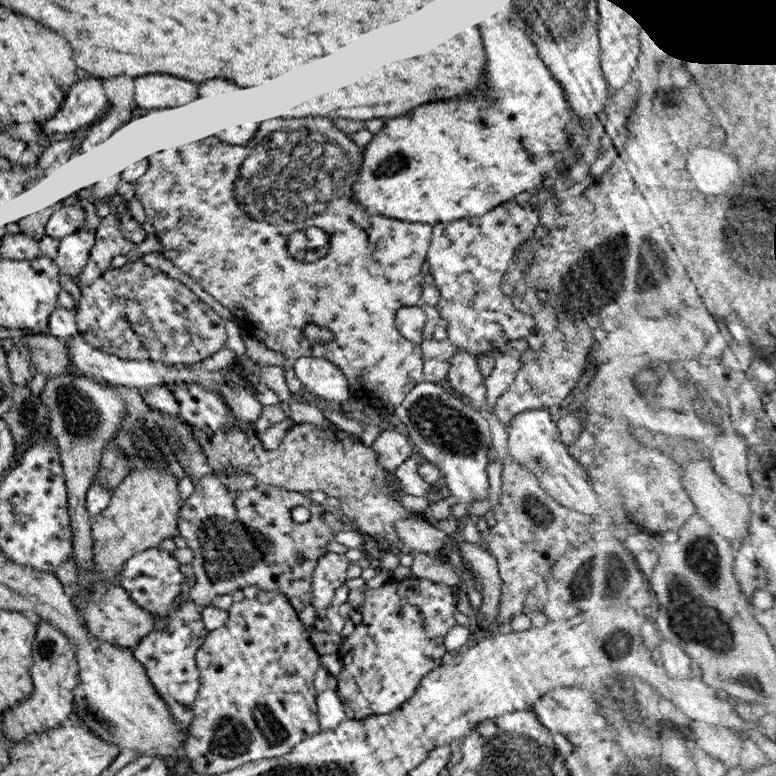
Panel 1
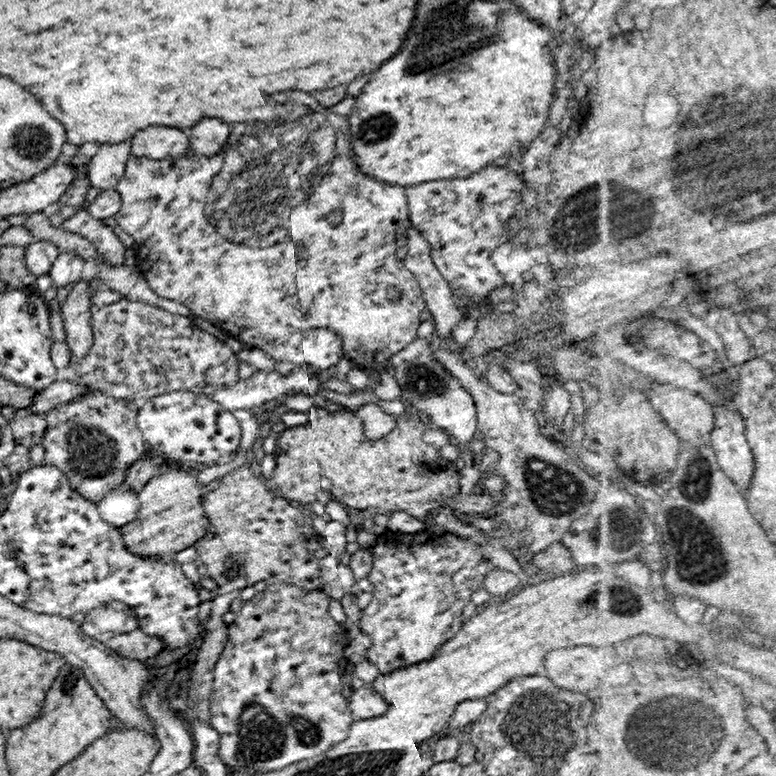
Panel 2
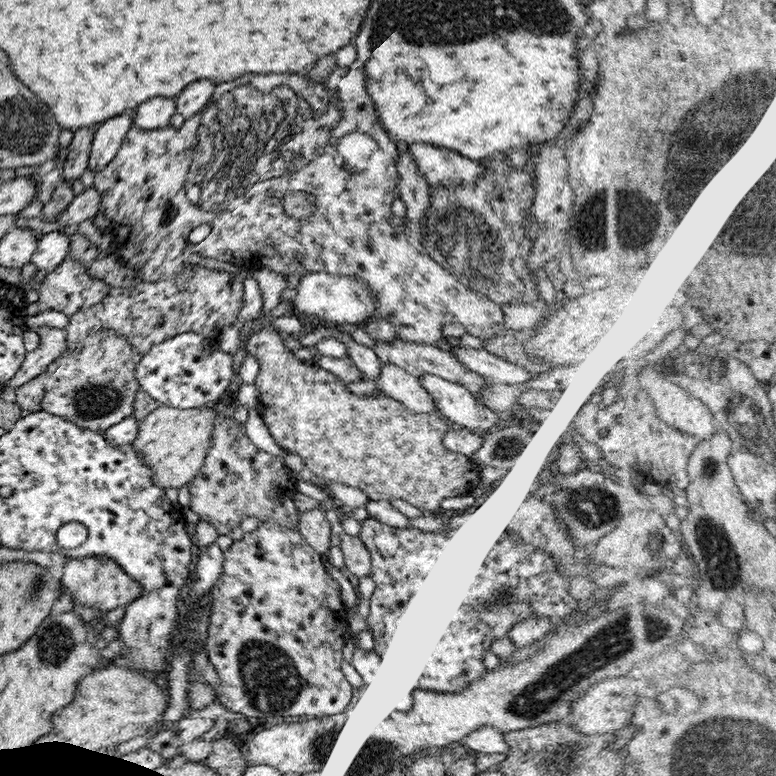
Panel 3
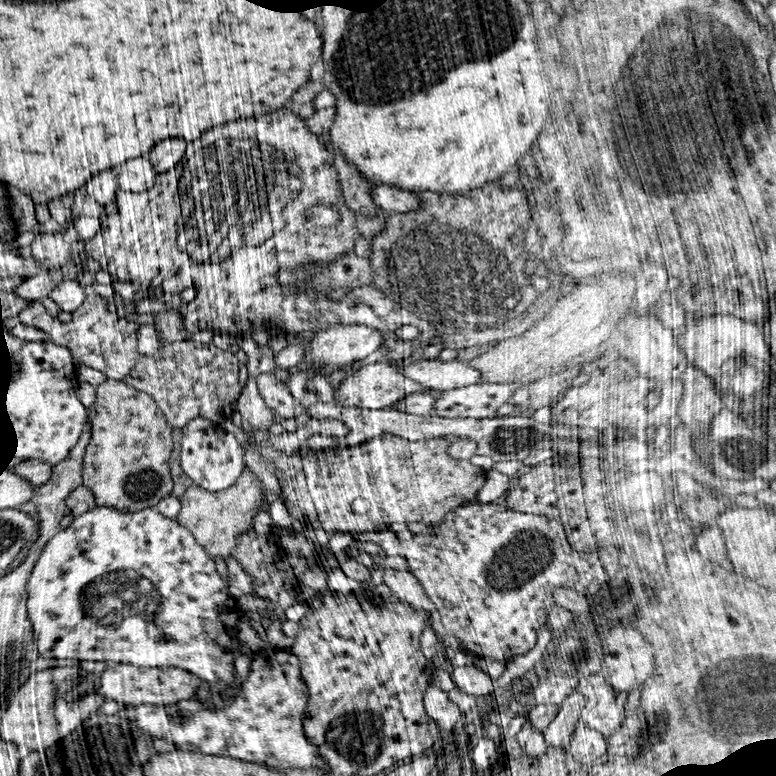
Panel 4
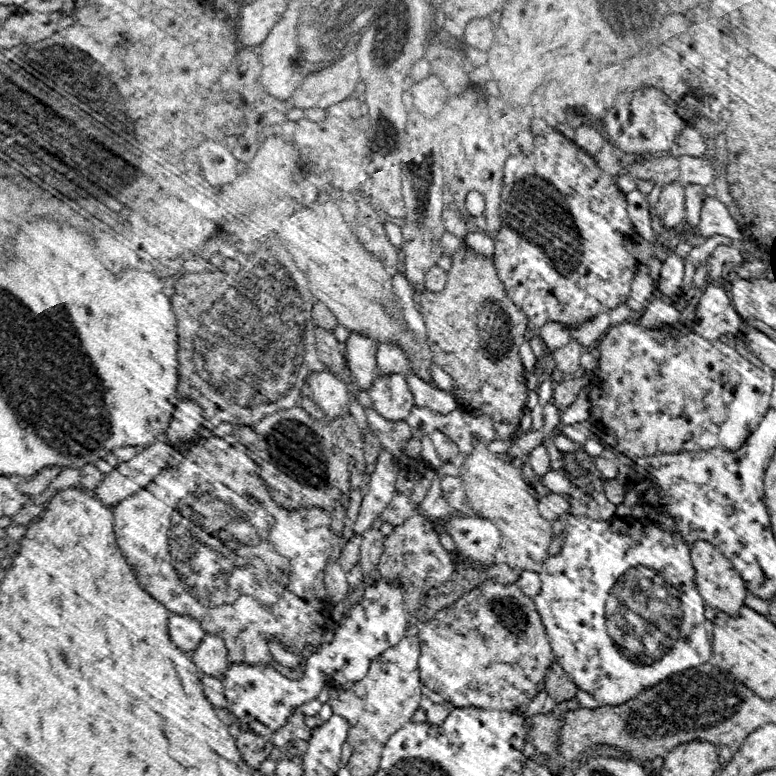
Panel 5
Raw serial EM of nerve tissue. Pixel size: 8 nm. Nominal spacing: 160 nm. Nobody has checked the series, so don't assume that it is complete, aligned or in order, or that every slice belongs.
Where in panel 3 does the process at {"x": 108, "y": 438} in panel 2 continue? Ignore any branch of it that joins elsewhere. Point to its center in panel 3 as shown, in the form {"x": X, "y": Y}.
{"x": 91, "y": 386}

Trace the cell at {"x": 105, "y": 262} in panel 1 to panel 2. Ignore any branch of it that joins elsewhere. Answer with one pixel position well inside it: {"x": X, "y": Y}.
{"x": 76, "y": 311}

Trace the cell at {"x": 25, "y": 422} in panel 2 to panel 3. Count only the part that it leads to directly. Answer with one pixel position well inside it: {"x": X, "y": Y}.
{"x": 2, "y": 414}

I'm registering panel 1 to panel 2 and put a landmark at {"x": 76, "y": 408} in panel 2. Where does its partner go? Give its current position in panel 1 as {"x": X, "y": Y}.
{"x": 75, "y": 367}

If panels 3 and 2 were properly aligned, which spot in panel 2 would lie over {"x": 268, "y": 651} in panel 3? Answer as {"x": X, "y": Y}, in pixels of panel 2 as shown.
{"x": 266, "y": 696}

